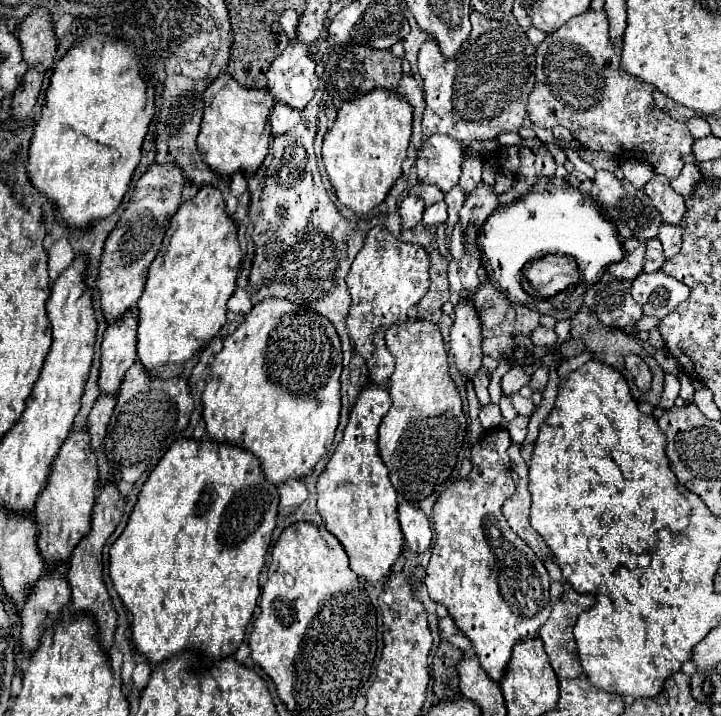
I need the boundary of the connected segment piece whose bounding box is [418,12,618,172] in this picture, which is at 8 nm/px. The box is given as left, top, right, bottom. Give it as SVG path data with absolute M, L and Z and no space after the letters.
M472 12L472 34L460 48L460 54L452 60L444 60L434 40L428 40L418 54L418 70L424 80L424 114L422 114L422 134L424 140L434 134L446 134L464 144L474 140L496 138L504 132L518 132L522 126L531 127L538 139L555 143L562 148L574 148L582 160L586 160L596 170L604 168L614 172L618 160L588 150L576 140L560 142L550 129L530 124L526 118L526 98L534 86L534 48L526 38L526 32L518 26L516 18L510 14L504 20L488 20L486 16Z

